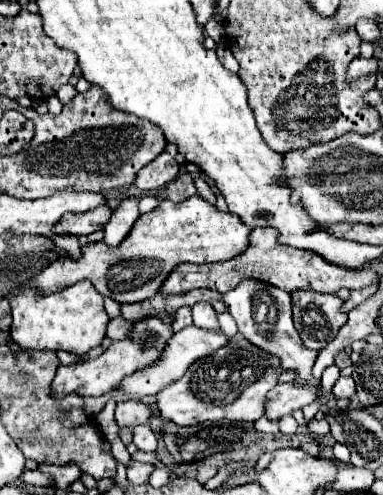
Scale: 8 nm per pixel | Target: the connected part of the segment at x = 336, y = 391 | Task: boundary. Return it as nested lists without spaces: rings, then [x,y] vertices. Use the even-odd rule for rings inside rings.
[[[339,377],[339,381],[333,385],[333,397],[353,399],[353,395],[355,395],[355,381],[351,377]]]

